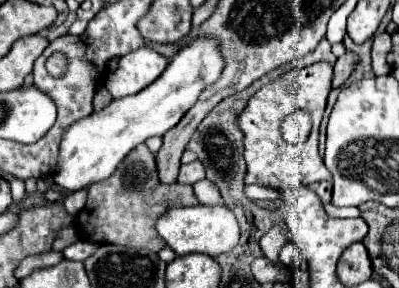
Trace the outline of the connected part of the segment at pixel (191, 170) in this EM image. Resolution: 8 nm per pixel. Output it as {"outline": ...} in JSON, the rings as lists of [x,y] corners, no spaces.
{"outline":[[[192,161],[188,165],[180,167],[180,175],[178,175],[178,183],[196,183],[204,177],[204,167],[200,161]]]}

